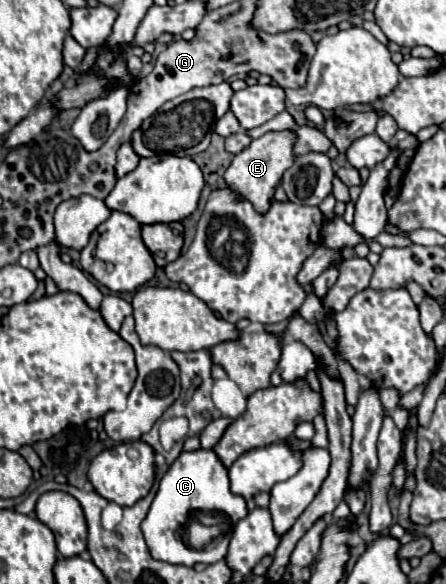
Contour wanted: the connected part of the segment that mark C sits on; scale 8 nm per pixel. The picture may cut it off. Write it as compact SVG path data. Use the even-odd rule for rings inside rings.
M199 448L193 452L181 452L179 458L169 466L167 474L159 484L159 492L151 502L149 514L141 524L141 530L149 546L149 552L155 560L163 560L169 564L183 564L183 566L193 566L197 562L213 564L225 558L229 548L229 538L233 534L233 526L241 518L245 518L247 512L249 510L245 498L229 490L229 472L223 466L223 462L217 458L213 450ZM185 516L187 516L187 524L191 520L197 520L199 524L205 526L213 526L219 522L223 524L223 534L217 536L209 546L195 550L187 544Z

